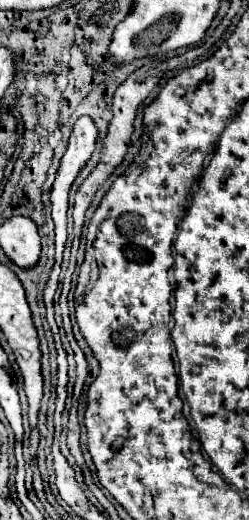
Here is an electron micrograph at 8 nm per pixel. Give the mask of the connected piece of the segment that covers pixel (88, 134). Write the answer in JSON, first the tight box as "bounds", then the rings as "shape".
{"bounds":[52,116,98,270],"shape":[[[82,116],[76,120],[72,136],[68,140],[68,150],[60,162],[54,186],[52,186],[52,220],[56,224],[56,264],[54,270],[60,270],[62,264],[62,252],[68,238],[66,232],[66,212],[68,212],[68,192],[80,170],[90,160],[94,148],[96,148],[98,128],[92,118]]]}

